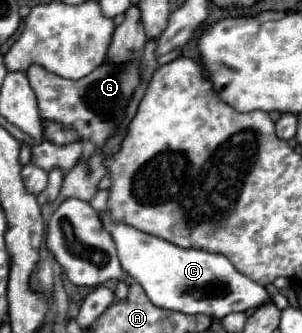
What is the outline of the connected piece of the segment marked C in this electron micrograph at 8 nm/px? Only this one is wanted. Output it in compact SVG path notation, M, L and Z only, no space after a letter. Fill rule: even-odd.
M102 213L104 227L112 233L122 269L136 279L150 301L162 309L172 309L180 313L204 313L208 317L226 317L232 311L258 309L270 301L266 287L248 279L232 267L232 263L218 253L208 253L202 249L182 249L164 239L142 233L134 227L116 225L106 213Z

